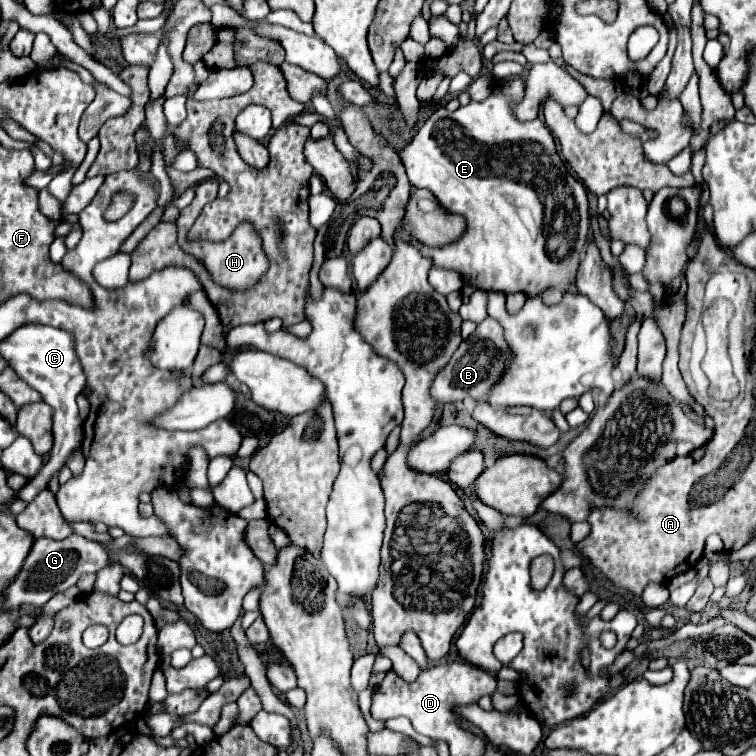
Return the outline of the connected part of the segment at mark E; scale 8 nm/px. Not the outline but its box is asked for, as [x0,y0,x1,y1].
[399,78,589,296]

